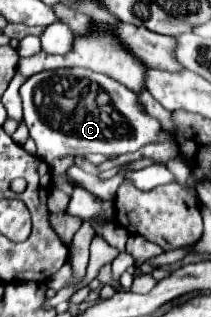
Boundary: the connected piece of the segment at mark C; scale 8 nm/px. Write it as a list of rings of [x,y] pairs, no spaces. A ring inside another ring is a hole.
[[[55,69],[55,71],[43,71],[33,77],[29,77],[21,89],[23,99],[23,121],[29,127],[31,139],[37,143],[37,155],[51,163],[57,157],[83,157],[89,153],[103,153],[103,155],[123,155],[139,151],[141,147],[149,143],[157,143],[157,137],[161,133],[159,119],[151,117],[139,97],[127,89],[123,83],[117,83],[115,79],[95,73],[89,69]]]

